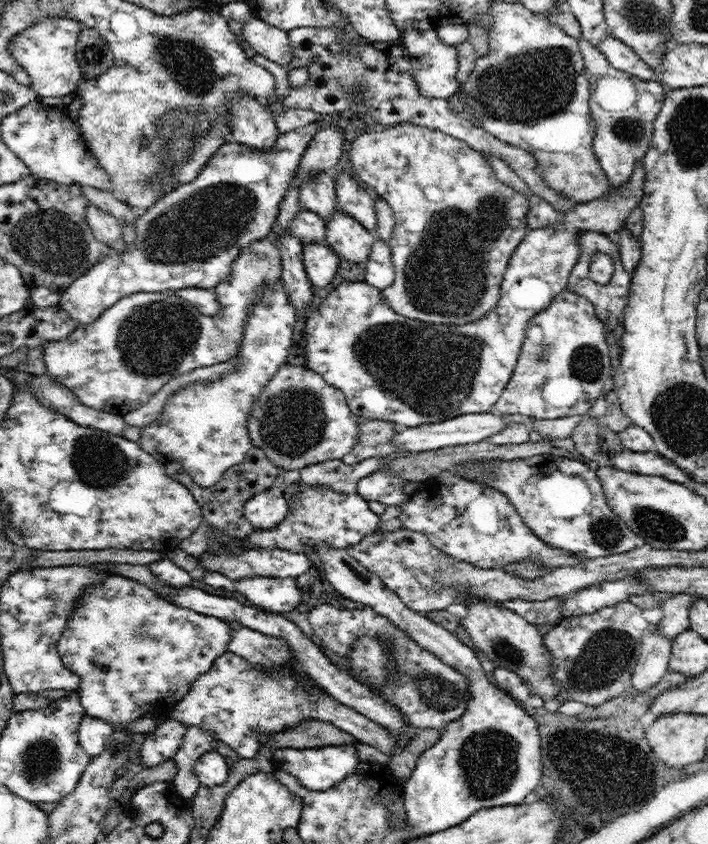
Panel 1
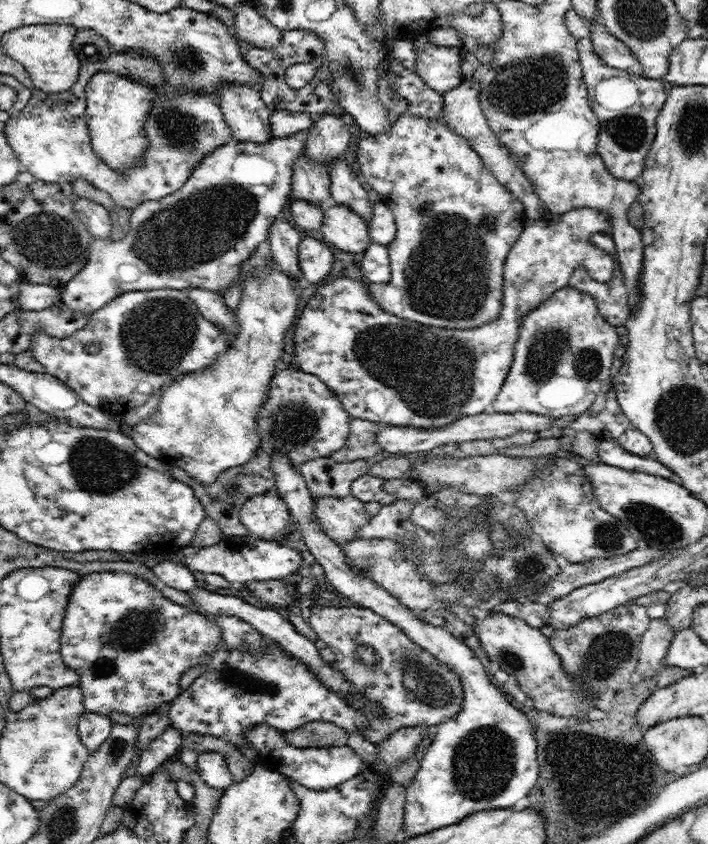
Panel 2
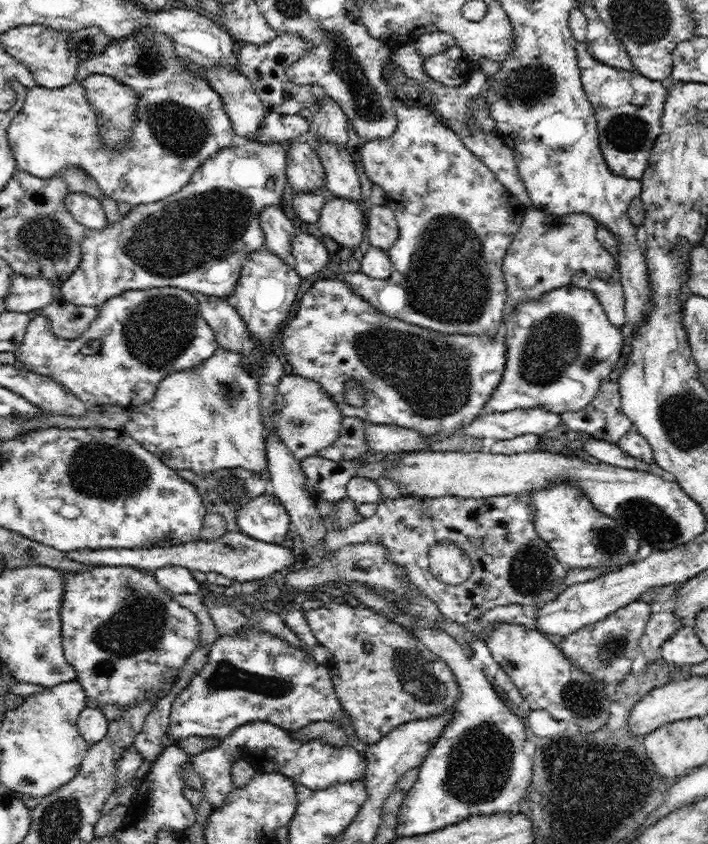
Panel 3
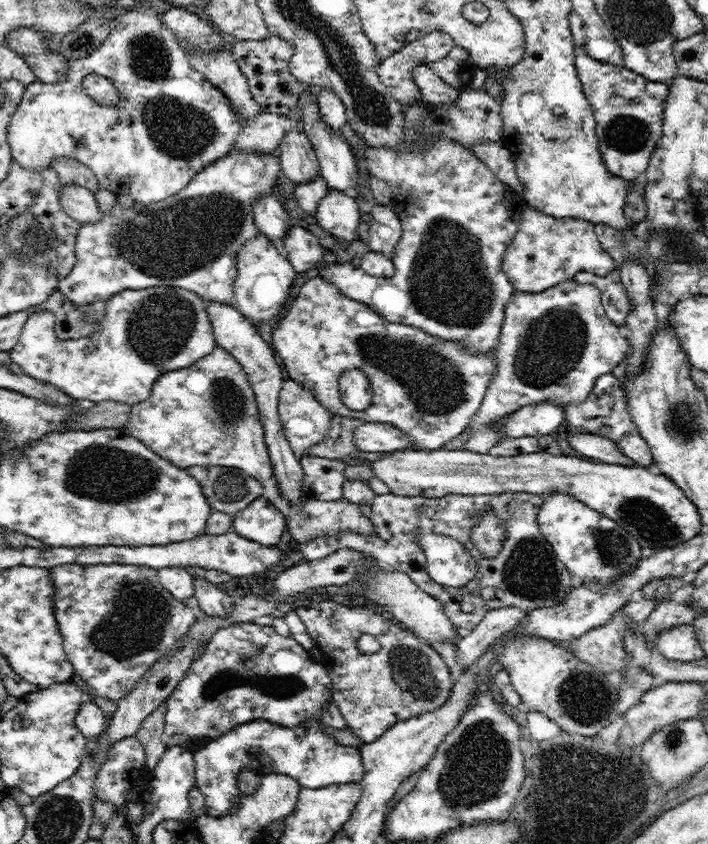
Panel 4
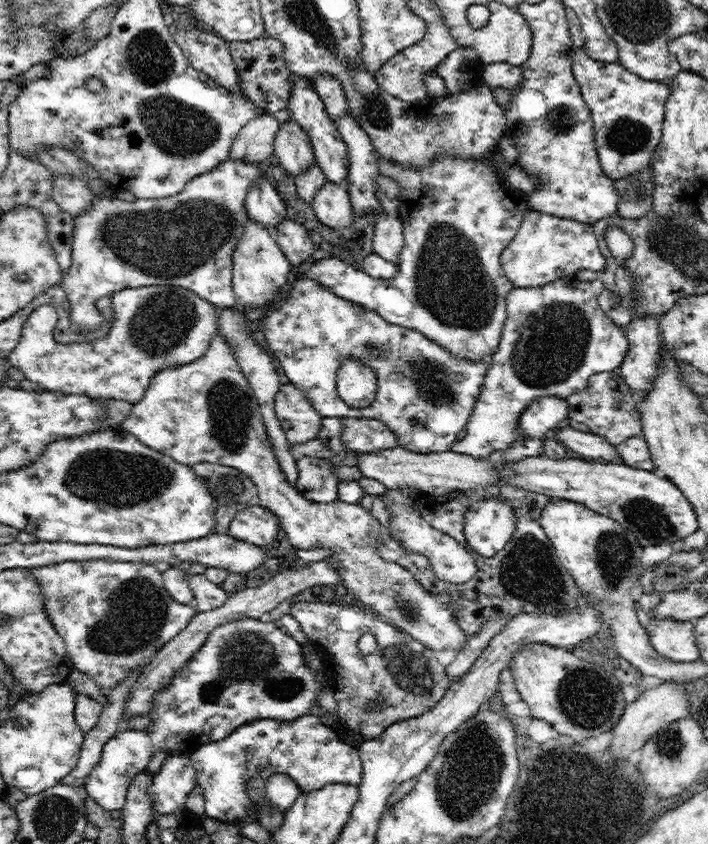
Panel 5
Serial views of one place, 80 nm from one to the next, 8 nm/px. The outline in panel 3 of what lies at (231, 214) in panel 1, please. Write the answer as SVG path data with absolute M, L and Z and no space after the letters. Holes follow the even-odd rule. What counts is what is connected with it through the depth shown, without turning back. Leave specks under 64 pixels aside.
M236 138L233 146L208 158L191 176L180 192L164 200L138 205L122 216L119 223L104 230L87 230L82 238L82 260L72 276L61 286L61 293L76 306L102 306L124 290L146 290L154 287L176 287L206 296L231 299L238 282L242 262L248 252L258 250L265 242L261 213L266 206L279 206L288 184L286 163L288 142L268 144Z

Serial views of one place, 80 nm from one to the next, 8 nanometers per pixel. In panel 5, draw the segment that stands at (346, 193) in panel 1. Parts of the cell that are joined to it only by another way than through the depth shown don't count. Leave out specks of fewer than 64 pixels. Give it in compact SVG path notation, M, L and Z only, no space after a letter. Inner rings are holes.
M296 75L288 107L287 114L309 134L313 152L315 153L315 160L317 161L317 165L324 171L327 180L346 186L349 163L348 148L335 123L328 117L324 102L322 102L320 96L316 93L313 82Z

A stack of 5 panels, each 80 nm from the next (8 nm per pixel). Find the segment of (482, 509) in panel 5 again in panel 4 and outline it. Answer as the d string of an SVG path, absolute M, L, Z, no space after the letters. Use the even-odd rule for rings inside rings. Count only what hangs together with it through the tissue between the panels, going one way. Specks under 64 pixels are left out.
M491 510L480 516L480 522L470 530L472 546L475 546L485 558L496 556L502 548L505 528L501 520Z

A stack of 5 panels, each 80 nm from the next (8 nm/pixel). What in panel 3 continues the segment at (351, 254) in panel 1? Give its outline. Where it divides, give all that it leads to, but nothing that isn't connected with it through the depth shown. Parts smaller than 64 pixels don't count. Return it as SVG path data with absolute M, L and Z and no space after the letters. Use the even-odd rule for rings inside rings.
M329 195L322 209L317 226L325 236L341 246L360 246L366 220L357 202Z

